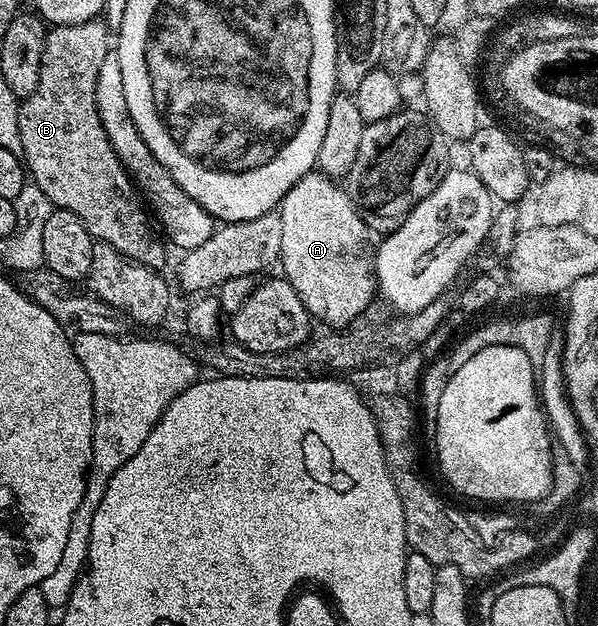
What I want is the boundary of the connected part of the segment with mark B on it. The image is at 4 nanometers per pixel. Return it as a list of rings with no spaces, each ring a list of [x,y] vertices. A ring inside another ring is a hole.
[[[103,19],[47,29],[37,87],[28,97],[22,98],[19,106],[17,127],[23,148],[21,157],[30,180],[45,191],[52,206],[73,211],[73,215],[85,223],[91,238],[109,243],[130,261],[163,271],[166,270],[168,246],[157,232],[131,174],[117,159],[117,151],[113,151],[113,143],[109,143],[109,135],[105,135],[105,127],[101,127],[101,115],[97,115],[97,71],[101,71],[101,62],[109,51],[107,36],[109,30]]]

